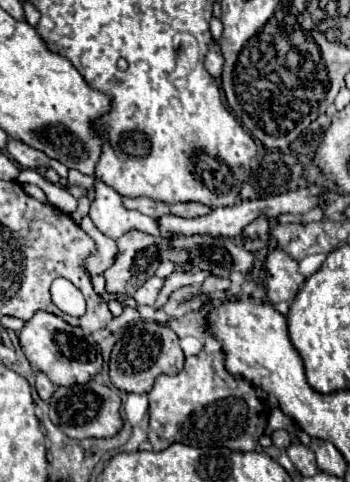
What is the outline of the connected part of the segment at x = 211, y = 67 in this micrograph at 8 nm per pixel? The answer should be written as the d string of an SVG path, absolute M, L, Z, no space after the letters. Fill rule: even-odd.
M217 43L211 45L209 53L205 55L205 69L209 71L211 77L219 79L221 77L221 71L223 71L223 57L221 57L221 49Z

